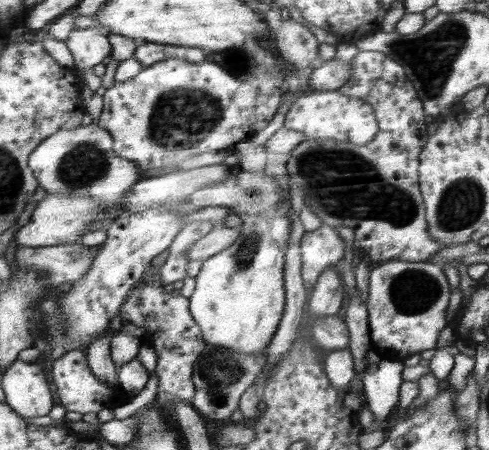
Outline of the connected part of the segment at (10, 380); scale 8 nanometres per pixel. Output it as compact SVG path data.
M14 361L2 374L5 401L26 418L46 416L54 406L48 380L36 363Z

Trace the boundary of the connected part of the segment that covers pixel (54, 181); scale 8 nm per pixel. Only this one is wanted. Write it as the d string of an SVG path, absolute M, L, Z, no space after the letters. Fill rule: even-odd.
M95 120L86 126L76 129L60 129L50 135L42 146L29 156L29 167L38 178L38 184L46 194L72 194L82 198L92 198L98 202L98 221L90 223L84 232L105 230L112 223L114 216L118 217L124 210L124 198L141 182L142 169L134 162L121 158L114 150L113 135Z

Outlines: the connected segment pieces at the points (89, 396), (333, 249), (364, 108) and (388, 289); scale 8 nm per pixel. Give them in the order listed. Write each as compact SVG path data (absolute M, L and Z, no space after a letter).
M80 348L68 351L60 358L53 360L52 380L57 386L60 404L64 406L66 412L80 412L80 414L88 414L88 412L100 412L104 408L114 409L121 399L124 397L119 390L118 385L100 381L87 363L85 350Z
M322 223L318 229L305 232L300 242L301 249L301 277L303 278L306 290L312 290L317 284L318 277L325 272L326 269L337 266L345 258L346 242L340 235L340 232L333 226Z
M338 89L327 92L312 91L296 98L285 116L283 126L304 132L310 141L332 140L357 146L368 145L380 129L376 112L369 103L361 98L341 94Z
M386 261L369 276L367 311L370 350L381 360L402 362L416 352L435 348L442 328L446 328L450 286L442 272L442 263Z

